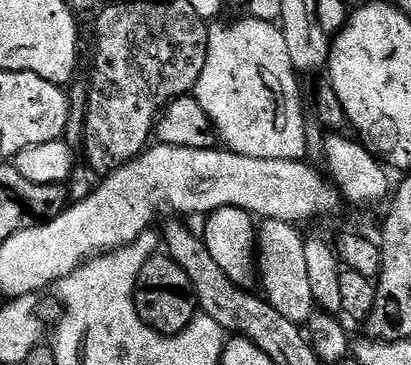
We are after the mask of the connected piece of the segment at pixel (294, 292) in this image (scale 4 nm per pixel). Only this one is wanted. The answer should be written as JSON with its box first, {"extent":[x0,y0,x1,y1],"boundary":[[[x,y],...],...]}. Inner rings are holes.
{"extent":[258,221,314,326],"boundary":[[[269,221],[263,228],[258,233],[258,281],[259,284],[264,284],[264,293],[272,304],[271,312],[289,326],[307,326],[314,314],[314,302],[310,291],[310,270],[306,267],[305,238],[300,238],[296,225],[288,225],[285,221]]]}

